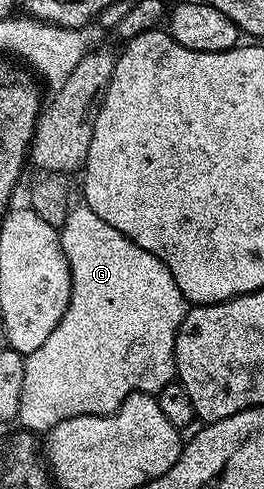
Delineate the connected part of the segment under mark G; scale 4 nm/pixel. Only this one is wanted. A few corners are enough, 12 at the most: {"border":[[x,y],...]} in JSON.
{"border":[[83,201],[72,277],[26,356],[16,419],[47,433],[173,382],[190,306],[170,269]]}

